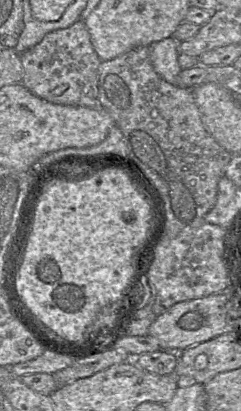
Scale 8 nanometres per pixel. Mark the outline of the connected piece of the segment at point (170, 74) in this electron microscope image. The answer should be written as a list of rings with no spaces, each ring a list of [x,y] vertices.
[[[169,37],[150,45],[150,58],[155,72],[166,82],[180,85],[179,75],[182,71],[178,64],[179,42]]]

